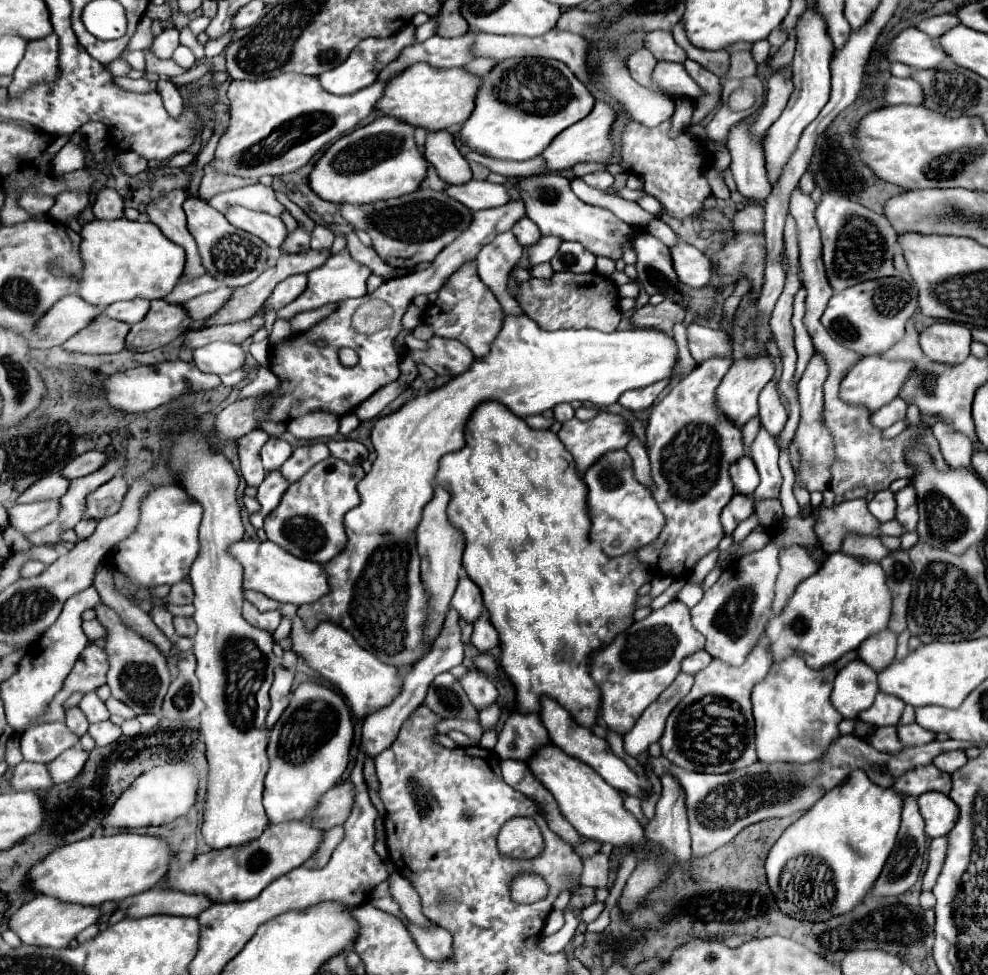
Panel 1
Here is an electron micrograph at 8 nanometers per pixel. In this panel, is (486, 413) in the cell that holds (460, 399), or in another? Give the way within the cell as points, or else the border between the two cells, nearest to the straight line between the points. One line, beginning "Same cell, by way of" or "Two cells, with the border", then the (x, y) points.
Two cells, with the border (465, 433), (465, 428), (469, 418), (471, 418), (471, 414), (474, 414), (475, 408), (484, 401), (500, 402), (514, 414)

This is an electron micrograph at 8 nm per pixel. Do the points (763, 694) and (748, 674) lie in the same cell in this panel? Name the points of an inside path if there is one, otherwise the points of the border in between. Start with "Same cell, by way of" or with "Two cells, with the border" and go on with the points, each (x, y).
Two cells, with the border (758, 761), (754, 733), (754, 716), (750, 697), (755, 684), (766, 678), (773, 660)

